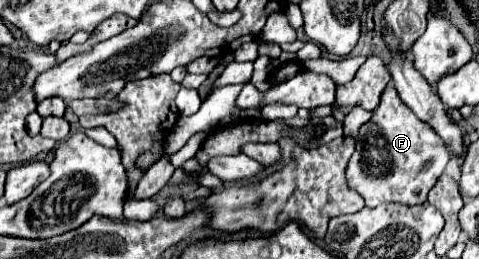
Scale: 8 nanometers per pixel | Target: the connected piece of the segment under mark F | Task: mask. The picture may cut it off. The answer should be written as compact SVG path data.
M393 86L385 88L379 106L371 120L359 128L355 142L355 154L347 164L345 178L349 188L355 190L369 208L385 202L399 202L405 206L423 204L449 162L449 152L439 134L409 110Z

